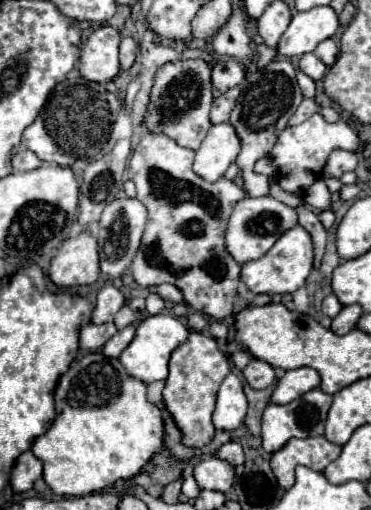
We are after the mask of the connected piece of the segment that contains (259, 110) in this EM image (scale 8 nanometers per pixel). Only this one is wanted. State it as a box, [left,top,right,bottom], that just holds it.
[231,60,303,196]

